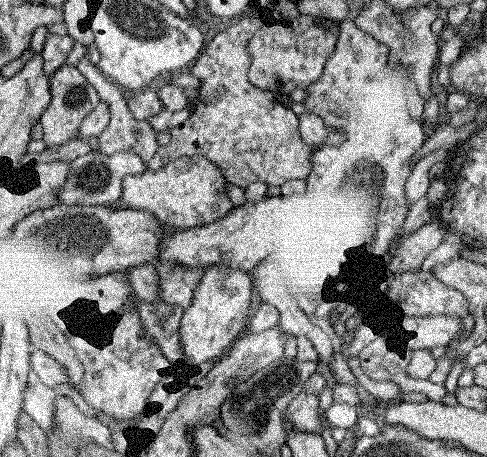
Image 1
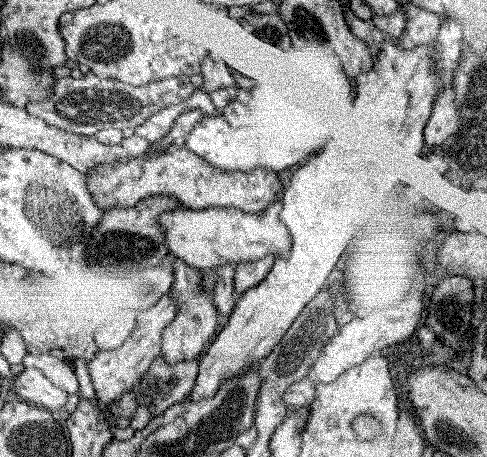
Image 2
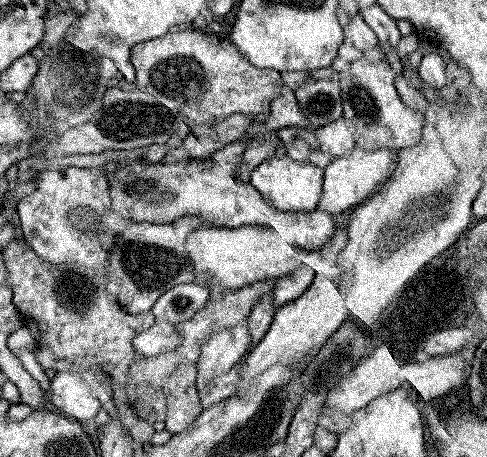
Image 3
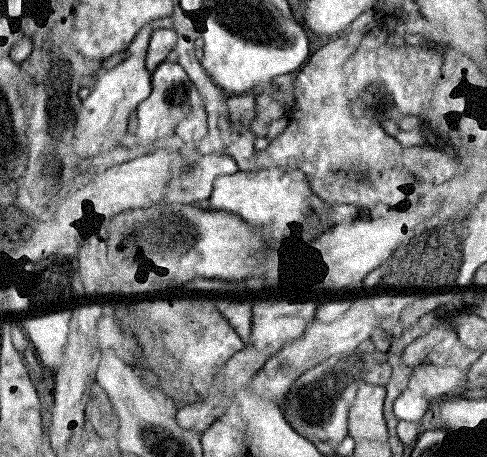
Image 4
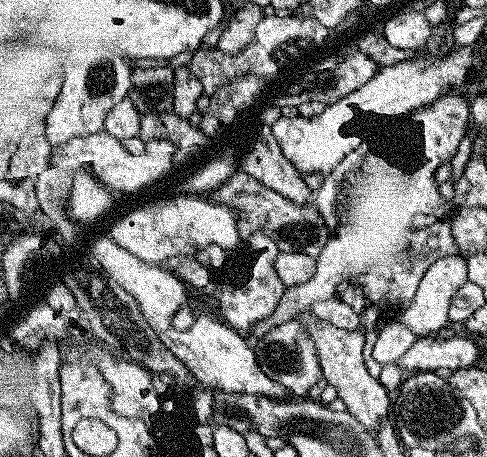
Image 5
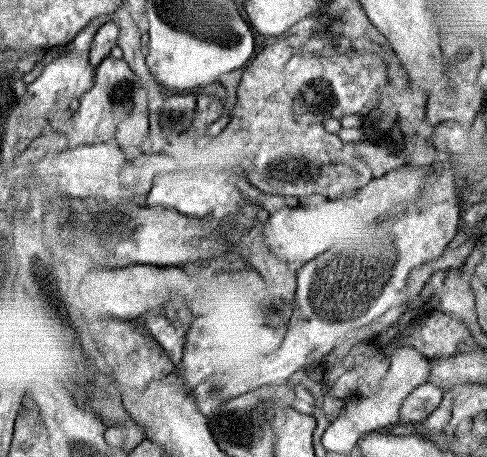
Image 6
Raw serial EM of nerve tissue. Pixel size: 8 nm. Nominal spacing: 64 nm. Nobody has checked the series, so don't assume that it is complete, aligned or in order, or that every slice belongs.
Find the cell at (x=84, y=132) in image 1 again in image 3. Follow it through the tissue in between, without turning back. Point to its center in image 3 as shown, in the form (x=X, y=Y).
(x=335, y=141)

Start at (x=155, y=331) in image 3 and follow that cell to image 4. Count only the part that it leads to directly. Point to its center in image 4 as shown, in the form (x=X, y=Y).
(x=380, y=375)

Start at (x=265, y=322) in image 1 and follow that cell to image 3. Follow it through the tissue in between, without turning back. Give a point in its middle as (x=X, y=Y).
(x=182, y=303)

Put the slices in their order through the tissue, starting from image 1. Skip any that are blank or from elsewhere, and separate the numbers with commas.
1, 4, 6, 5, 2, 3

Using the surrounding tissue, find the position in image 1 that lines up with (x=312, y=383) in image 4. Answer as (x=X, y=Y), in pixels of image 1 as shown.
(x=244, y=396)

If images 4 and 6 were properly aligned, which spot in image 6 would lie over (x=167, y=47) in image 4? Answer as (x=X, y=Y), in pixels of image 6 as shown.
(x=112, y=42)

